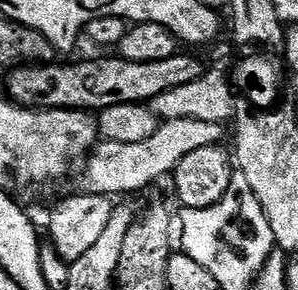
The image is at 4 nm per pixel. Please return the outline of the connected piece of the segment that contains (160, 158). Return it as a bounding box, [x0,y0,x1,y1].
[82,119,224,195]

